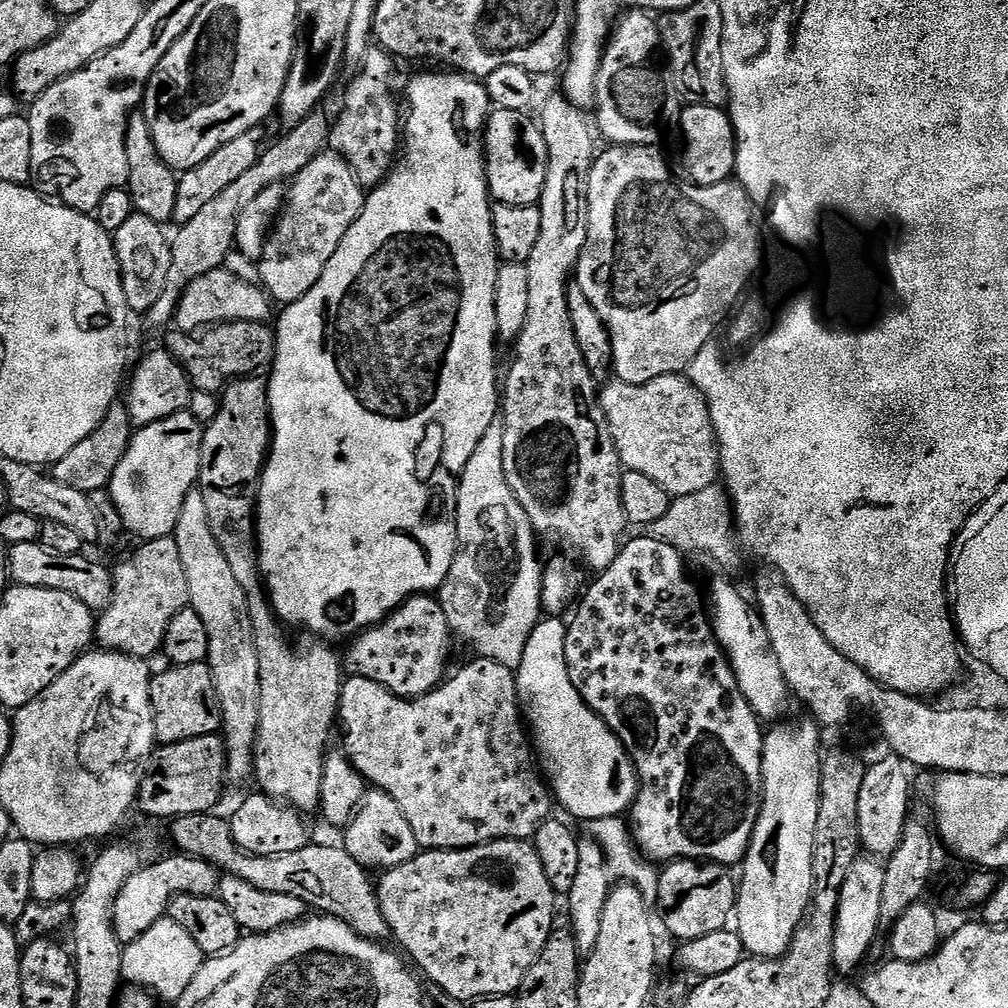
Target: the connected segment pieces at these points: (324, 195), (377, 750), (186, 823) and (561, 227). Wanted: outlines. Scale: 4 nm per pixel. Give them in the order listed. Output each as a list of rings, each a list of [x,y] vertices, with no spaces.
[[[335,154],[314,157],[310,166],[295,176],[290,187],[258,261],[259,283],[273,301],[281,300],[284,306],[302,298],[314,282],[322,278],[326,262],[334,258],[342,238],[346,238],[346,230],[350,230],[360,216],[366,199],[365,189],[356,180],[352,168]]]
[[[473,659],[473,664],[465,666],[461,672],[447,677],[433,692],[424,696],[405,698],[396,696],[390,690],[378,686],[357,676],[348,676],[340,690],[339,723],[344,723],[344,744],[342,751],[347,754],[348,761],[359,770],[360,775],[373,789],[385,792],[398,802],[398,810],[406,814],[406,822],[414,829],[414,838],[418,838],[424,850],[459,850],[473,848],[479,844],[489,844],[492,840],[526,840],[531,841],[536,832],[553,815],[554,797],[546,783],[545,777],[538,771],[534,759],[534,748],[530,743],[529,733],[522,723],[522,713],[516,698],[516,678],[513,669],[502,666],[493,660]]]
[[[212,812],[186,814],[171,821],[172,840],[186,856],[213,864],[221,873],[250,882],[259,892],[286,894],[298,898],[309,909],[346,922],[363,940],[384,942],[389,939],[388,923],[376,898],[374,880],[343,846],[310,842],[294,854],[247,856],[234,842],[232,826],[227,819]]]
[[[563,94],[552,96],[540,108],[538,123],[540,132],[544,135],[546,150],[548,151],[548,169],[546,170],[546,182],[540,195],[538,205],[542,214],[542,232],[538,234],[538,242],[534,245],[534,254],[530,254],[528,259],[528,273],[530,274],[530,306],[526,310],[526,322],[522,326],[519,336],[514,341],[516,347],[516,361],[512,364],[512,369],[508,372],[508,381],[502,384],[502,413],[505,418],[504,437],[502,438],[502,462],[504,463],[504,473],[506,482],[510,490],[514,490],[514,498],[526,510],[526,514],[532,523],[532,530],[537,537],[549,540],[552,544],[561,544],[564,548],[569,548],[572,552],[580,552],[580,556],[593,568],[593,573],[599,574],[606,571],[610,562],[620,553],[622,539],[620,535],[626,532],[626,517],[624,514],[624,497],[622,495],[622,465],[620,456],[614,446],[614,438],[610,434],[610,426],[606,422],[606,414],[602,410],[598,399],[598,384],[593,379],[592,371],[587,368],[587,362],[583,360],[582,351],[579,350],[578,342],[575,340],[575,332],[571,326],[571,316],[568,313],[567,294],[570,287],[568,275],[572,271],[577,271],[580,256],[583,253],[588,241],[588,175],[592,169],[592,161],[598,155],[598,147],[592,141],[594,128],[583,111],[575,104],[570,103],[568,97]]]

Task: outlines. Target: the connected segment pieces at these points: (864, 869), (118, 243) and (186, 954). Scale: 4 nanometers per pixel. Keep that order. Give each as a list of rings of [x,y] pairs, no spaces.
[[[864,854],[856,859],[854,866],[846,874],[846,882],[842,884],[836,929],[834,930],[835,971],[852,972],[868,956],[876,936],[880,932],[880,915],[882,914],[882,885],[886,882],[884,864],[871,855]]]
[[[134,214],[114,233],[116,257],[122,274],[122,290],[126,290],[126,302],[129,313],[146,314],[166,286],[166,278],[172,265],[172,246],[169,237],[164,237],[165,230],[159,223],[148,217]]]
[[[167,918],[160,920],[150,930],[143,932],[137,940],[127,941],[123,945],[121,977],[129,985],[143,988],[155,994],[161,1001],[175,1002],[186,994],[186,986],[194,982],[194,974],[198,974],[206,959],[203,950],[178,926]]]

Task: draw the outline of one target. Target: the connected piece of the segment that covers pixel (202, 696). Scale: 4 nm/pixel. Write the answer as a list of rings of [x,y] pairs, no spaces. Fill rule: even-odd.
[[[208,663],[191,664],[190,666],[165,667],[165,672],[157,671],[152,677],[152,709],[156,712],[156,739],[161,745],[177,744],[203,736],[215,736],[221,731],[220,703],[218,702],[218,690],[214,686],[214,678]]]

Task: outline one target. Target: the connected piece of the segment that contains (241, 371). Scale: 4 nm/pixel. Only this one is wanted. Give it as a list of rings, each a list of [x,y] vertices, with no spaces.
[[[235,320],[229,324],[218,324],[199,335],[175,330],[169,332],[166,351],[188,371],[193,389],[202,392],[223,393],[233,380],[267,369],[276,355],[276,338],[267,323]]]

